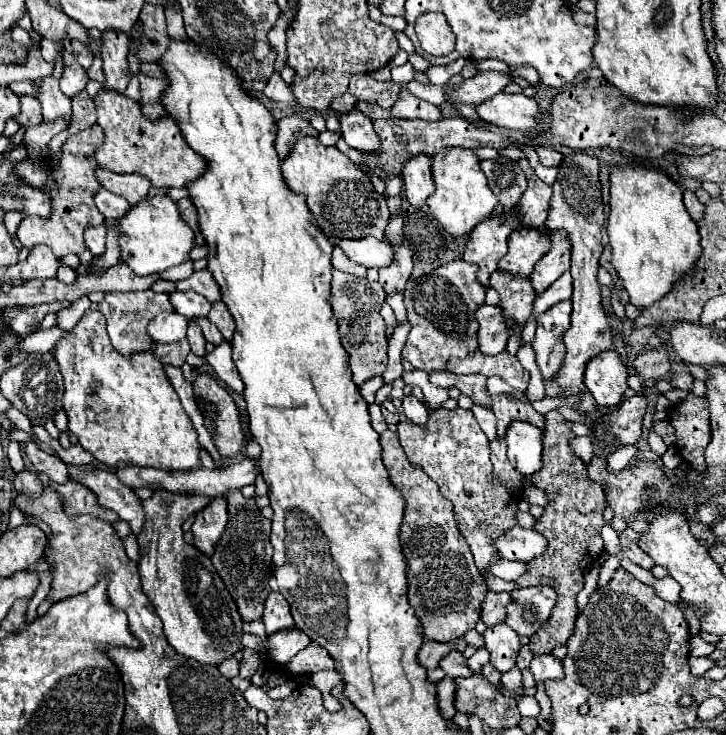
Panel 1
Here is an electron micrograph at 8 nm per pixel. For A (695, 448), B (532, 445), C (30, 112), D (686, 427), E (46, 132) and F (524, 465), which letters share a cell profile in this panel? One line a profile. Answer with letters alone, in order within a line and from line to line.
A D
B F
C
E

